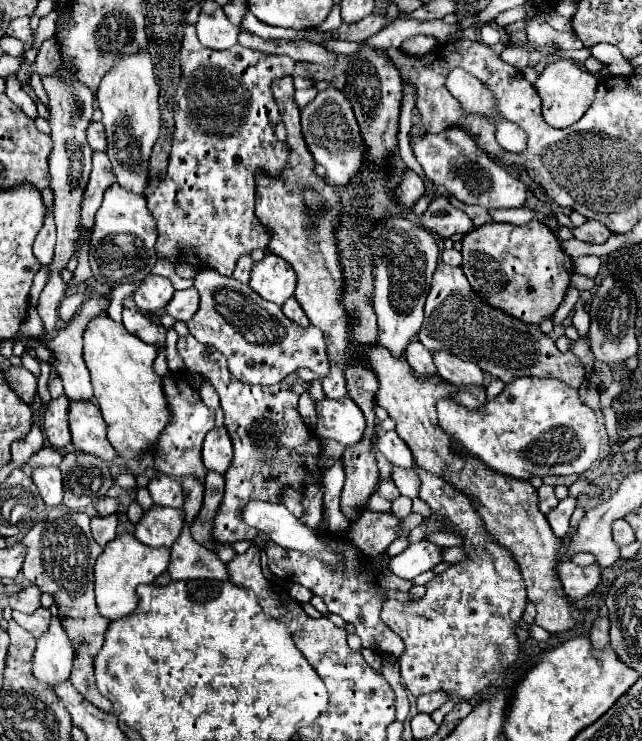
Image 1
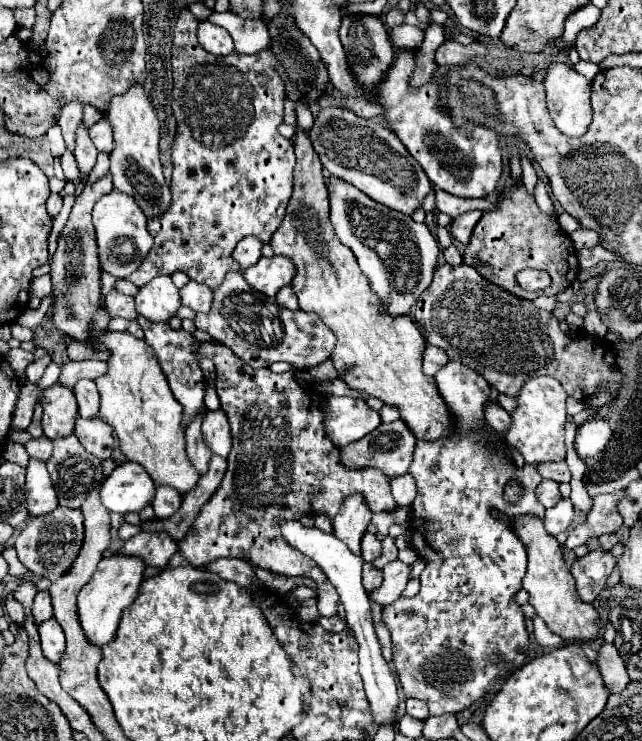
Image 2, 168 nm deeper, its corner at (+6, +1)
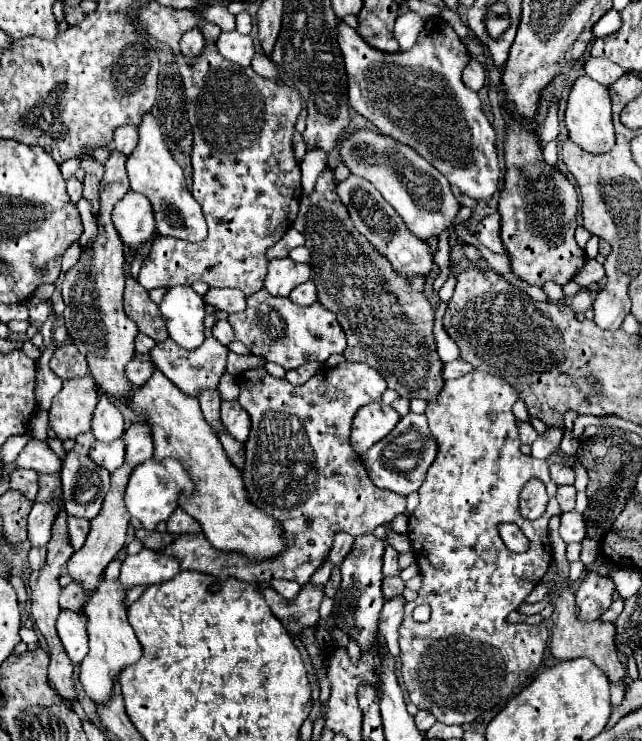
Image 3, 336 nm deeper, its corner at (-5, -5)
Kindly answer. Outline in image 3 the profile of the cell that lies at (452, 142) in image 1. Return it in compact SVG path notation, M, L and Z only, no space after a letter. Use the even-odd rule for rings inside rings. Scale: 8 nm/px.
M432 17L426 21L426 29L420 33L410 51L380 53L378 49L372 49L372 45L364 43L364 39L344 21L340 21L338 27L338 43L348 73L348 101L362 117L366 117L380 133L416 149L426 161L448 177L450 185L458 185L468 197L490 199L496 193L500 179L496 133L480 109L478 93L470 91L462 83L462 71L472 57L456 31L442 17Z

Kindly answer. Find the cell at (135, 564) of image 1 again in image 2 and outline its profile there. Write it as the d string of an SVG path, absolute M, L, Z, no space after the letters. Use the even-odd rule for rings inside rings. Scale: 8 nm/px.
M113 553L111 557L103 557L99 561L99 567L97 567L93 579L81 589L81 593L77 597L79 621L91 643L101 647L115 637L121 613L137 597L139 585L143 581L143 571L145 571L145 565L141 563L141 559L129 559L129 555Z

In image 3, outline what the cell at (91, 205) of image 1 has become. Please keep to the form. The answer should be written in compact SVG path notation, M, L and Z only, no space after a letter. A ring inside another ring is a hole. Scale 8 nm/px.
M112 149L108 161L104 163L104 177L100 189L100 215L98 215L98 237L88 251L82 253L78 265L66 271L62 283L62 297L66 303L64 321L72 343L80 353L88 357L88 365L96 385L112 395L118 401L126 401L132 393L132 383L126 379L126 365L133 359L134 340L140 333L136 323L124 313L124 243L116 233L112 223L114 205L128 193L128 175L126 175L126 155Z

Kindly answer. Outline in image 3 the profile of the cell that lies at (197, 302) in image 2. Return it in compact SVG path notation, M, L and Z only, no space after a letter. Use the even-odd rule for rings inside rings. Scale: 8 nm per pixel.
M210 289L204 295L204 301L228 313L240 313L246 309L246 295L240 293L240 289Z

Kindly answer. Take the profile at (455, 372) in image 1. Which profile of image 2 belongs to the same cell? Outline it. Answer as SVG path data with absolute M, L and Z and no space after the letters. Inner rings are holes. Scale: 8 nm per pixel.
M457 361L441 367L435 381L457 419L457 433L451 439L417 443L409 467L417 481L409 531L413 549L427 561L427 567L419 577L421 589L415 597L397 599L397 603L383 607L383 623L391 631L393 663L405 697L423 699L431 715L443 715L467 709L527 659L529 633L515 601L527 569L527 553L511 527L493 519L489 509L505 515L533 513L543 517L545 507L535 497L535 487L541 481L537 467L517 469L485 447L487 439L479 429L483 407L491 397L489 383ZM509 481L517 481L523 489L515 503L503 497Z

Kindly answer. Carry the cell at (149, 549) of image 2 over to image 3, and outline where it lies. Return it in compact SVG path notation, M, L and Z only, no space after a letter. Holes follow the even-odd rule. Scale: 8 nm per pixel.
M142 549L140 553L130 555L122 561L118 581L120 585L124 585L124 589L132 589L162 583L168 577L174 577L178 571L180 565L172 557L166 557L152 549Z

